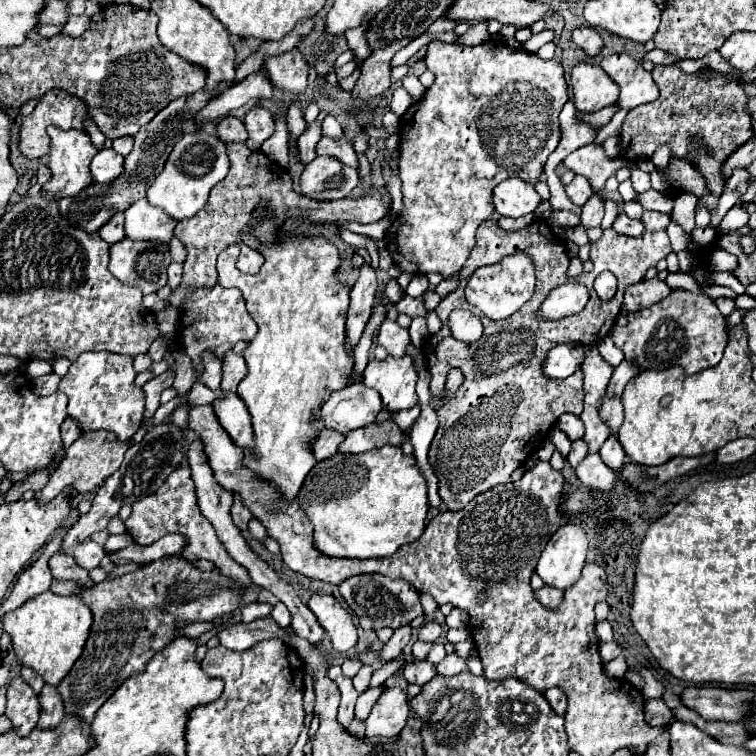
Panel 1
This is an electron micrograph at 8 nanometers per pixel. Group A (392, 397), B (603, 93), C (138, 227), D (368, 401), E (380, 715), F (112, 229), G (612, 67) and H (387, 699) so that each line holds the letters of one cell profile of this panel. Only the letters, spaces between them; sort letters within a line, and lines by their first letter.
A
B
C
D
E H
F
G

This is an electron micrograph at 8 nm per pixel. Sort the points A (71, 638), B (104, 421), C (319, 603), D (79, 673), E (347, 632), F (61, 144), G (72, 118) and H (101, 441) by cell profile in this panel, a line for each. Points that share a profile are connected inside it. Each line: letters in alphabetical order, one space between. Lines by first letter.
A
B
C E
D
F
G
H

